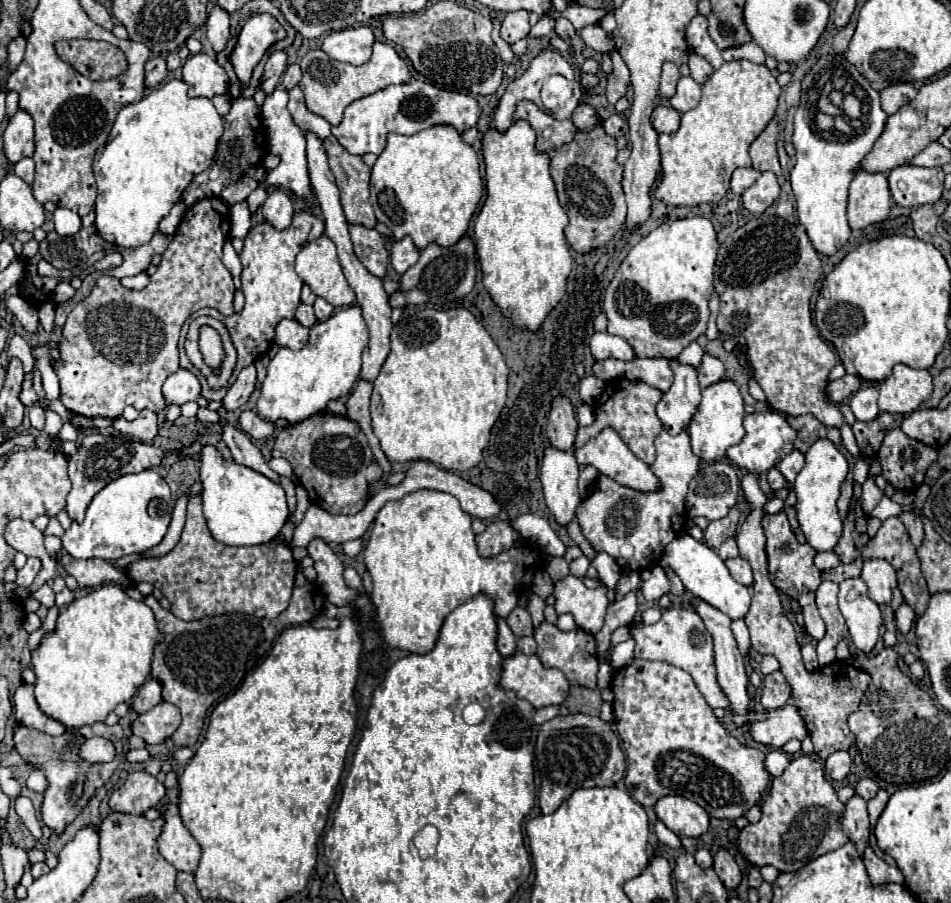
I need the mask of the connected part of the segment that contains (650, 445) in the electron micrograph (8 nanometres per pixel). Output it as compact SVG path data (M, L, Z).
M616 378L606 384L604 394L600 396L600 406L596 406L596 422L592 426L580 428L576 436L576 448L584 446L592 436L596 436L602 428L612 426L624 440L624 444L634 452L636 458L640 458L646 464L652 464L656 460L654 452L654 440L662 432L662 422L656 416L656 404L660 402L662 392L642 384L642 382L630 382L626 378Z

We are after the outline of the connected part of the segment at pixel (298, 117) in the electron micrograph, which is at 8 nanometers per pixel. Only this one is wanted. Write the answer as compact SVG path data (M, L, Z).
M296 86L296 88L292 88L288 94L290 94L288 112L292 114L294 124L296 124L304 134L306 134L306 132L314 132L320 140L328 138L328 136L330 136L330 128L332 128L330 122L324 120L324 118L320 118L320 116L316 116L316 114L312 114L312 112L306 108L302 90Z

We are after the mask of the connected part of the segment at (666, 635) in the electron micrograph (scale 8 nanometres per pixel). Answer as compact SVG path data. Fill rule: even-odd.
M668 608L664 610L662 618L652 624L636 624L632 628L632 638L636 640L636 658L642 660L654 660L654 662L666 662L676 668L686 670L698 690L702 692L704 700L710 708L720 708L720 690L716 682L716 666L714 666L714 644L710 632L706 632L706 626L702 618L686 608Z

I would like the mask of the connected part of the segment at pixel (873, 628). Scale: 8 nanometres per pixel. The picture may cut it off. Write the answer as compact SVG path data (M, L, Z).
M862 578L844 580L840 584L838 604L850 628L850 640L854 642L854 646L864 654L872 652L880 636L878 632L882 624L882 614L878 604L868 598L864 580Z

